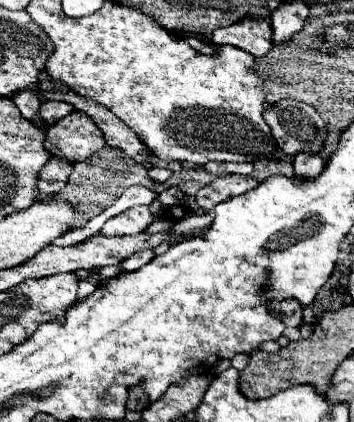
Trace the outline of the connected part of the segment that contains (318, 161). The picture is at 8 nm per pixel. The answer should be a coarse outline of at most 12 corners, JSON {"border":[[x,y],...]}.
{"border":[[301,151],[293,157],[297,179],[319,175],[325,159]]}

